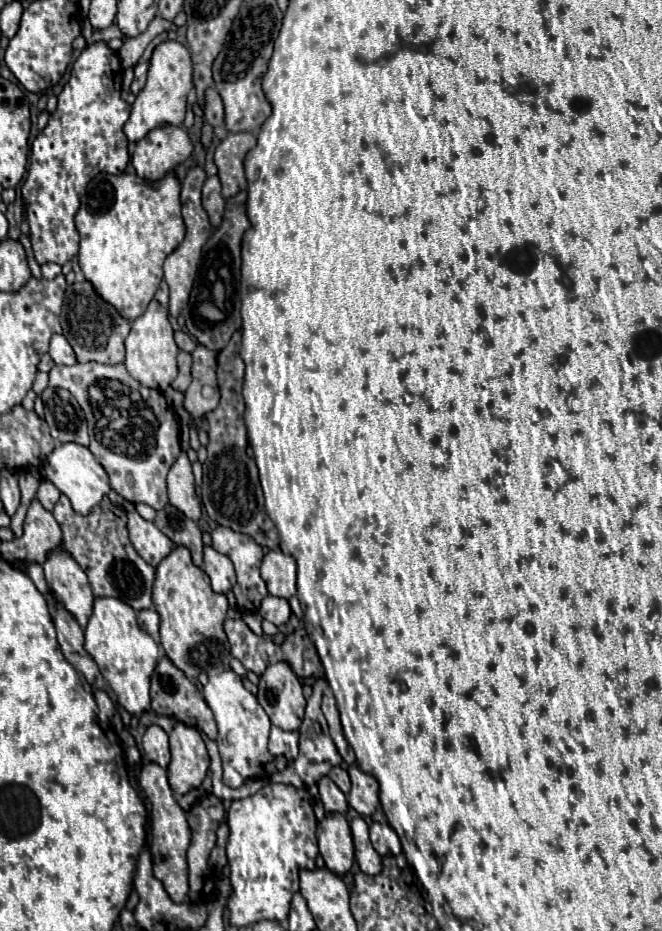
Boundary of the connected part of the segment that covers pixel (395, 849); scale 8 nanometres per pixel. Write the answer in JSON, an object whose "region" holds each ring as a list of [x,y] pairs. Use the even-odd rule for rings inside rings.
{"region":[[[373,822],[369,834],[371,834],[371,844],[379,856],[397,856],[402,853],[399,837],[389,824]]]}

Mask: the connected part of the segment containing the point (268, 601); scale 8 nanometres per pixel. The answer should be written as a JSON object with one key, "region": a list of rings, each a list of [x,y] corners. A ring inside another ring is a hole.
{"region":[[[267,596],[263,602],[261,602],[261,608],[259,608],[261,616],[269,622],[273,622],[275,626],[281,626],[281,624],[287,624],[289,618],[291,618],[291,606],[285,598],[275,598],[275,596]]]}

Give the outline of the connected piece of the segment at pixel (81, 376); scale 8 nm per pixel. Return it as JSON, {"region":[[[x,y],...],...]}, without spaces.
{"region":[[[125,364],[53,366],[49,386],[67,388],[79,402],[89,426],[89,450],[109,474],[111,488],[133,504],[143,502],[163,510],[167,506],[167,472],[181,452],[179,422],[165,396],[133,380]]]}

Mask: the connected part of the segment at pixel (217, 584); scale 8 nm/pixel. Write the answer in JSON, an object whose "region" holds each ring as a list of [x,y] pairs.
{"region":[[[211,546],[205,548],[205,560],[201,570],[211,578],[211,588],[217,594],[227,594],[235,586],[235,570],[227,556],[215,552]]]}

